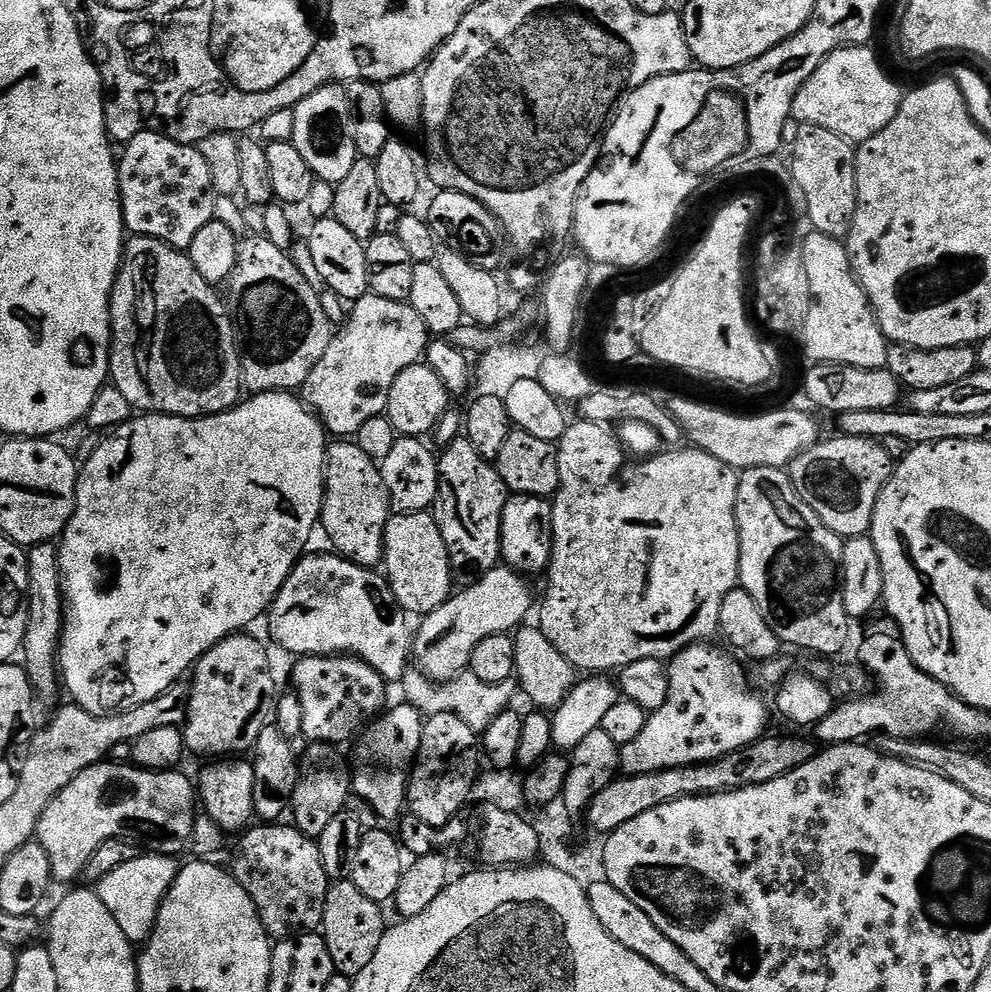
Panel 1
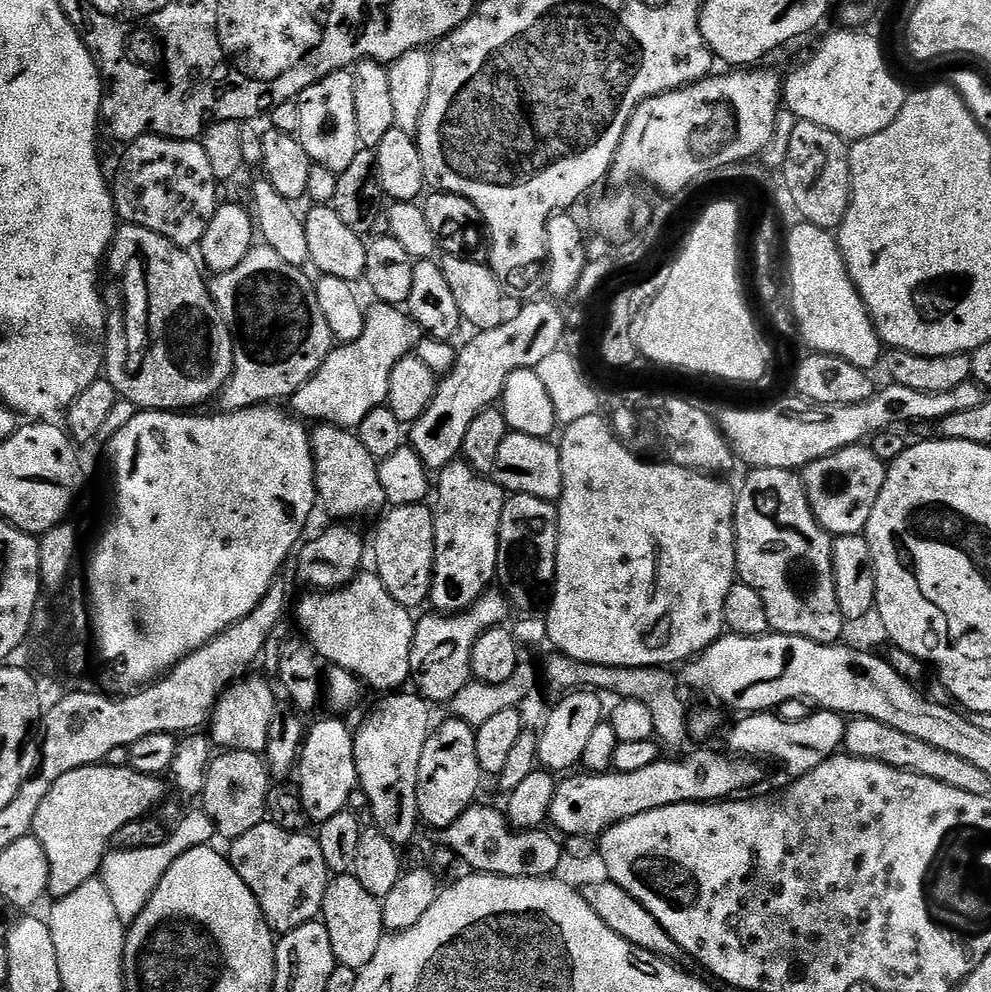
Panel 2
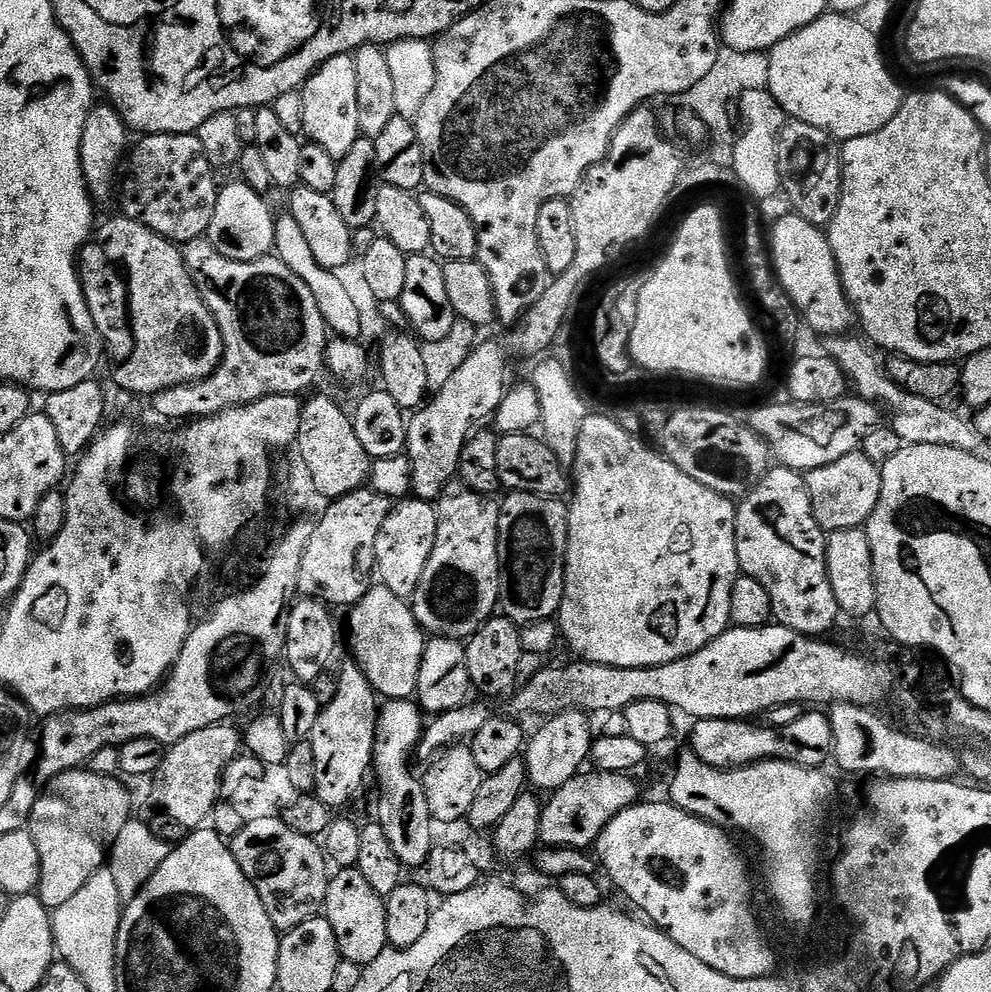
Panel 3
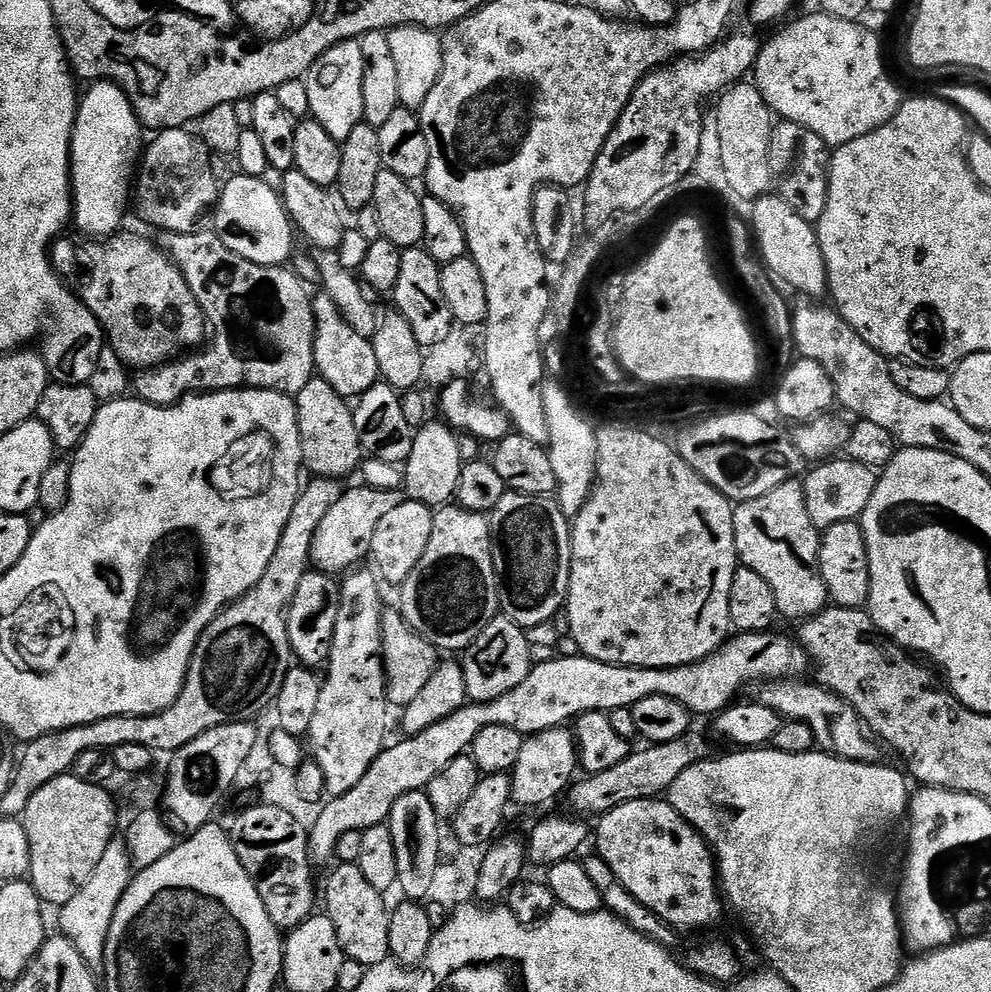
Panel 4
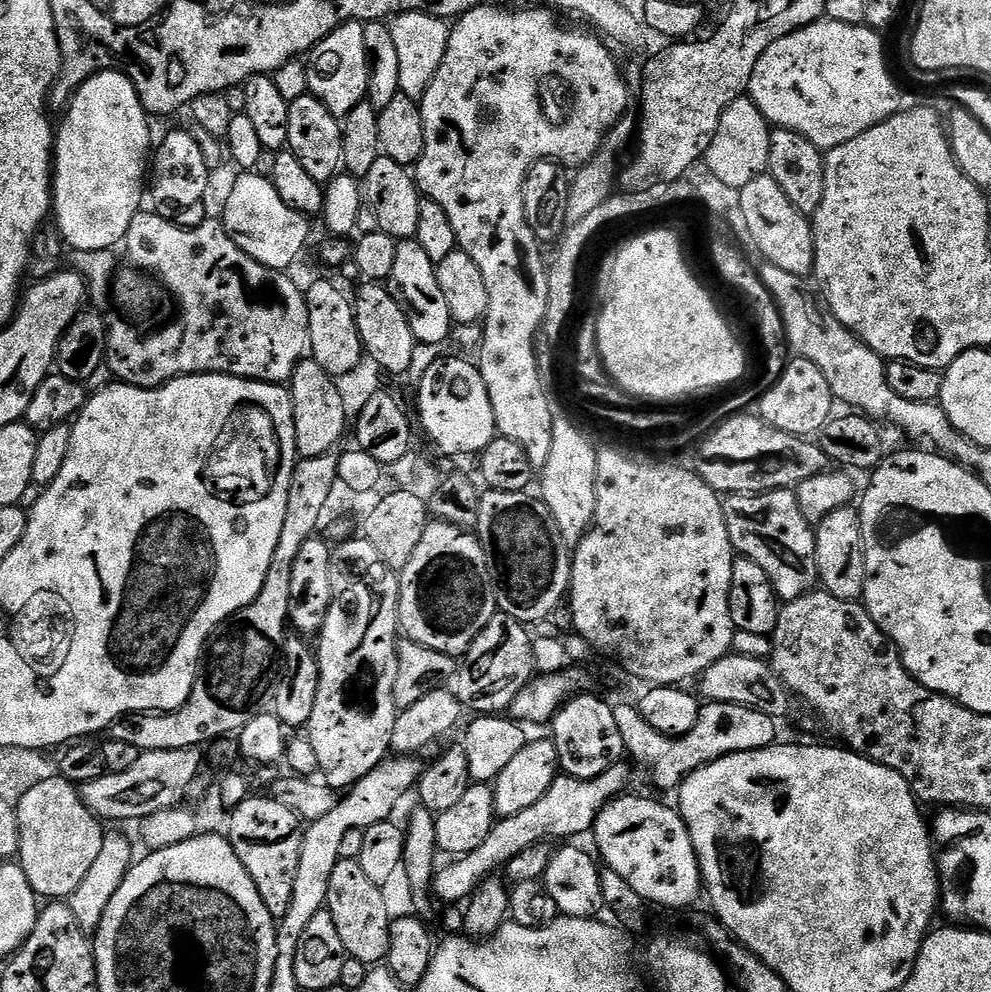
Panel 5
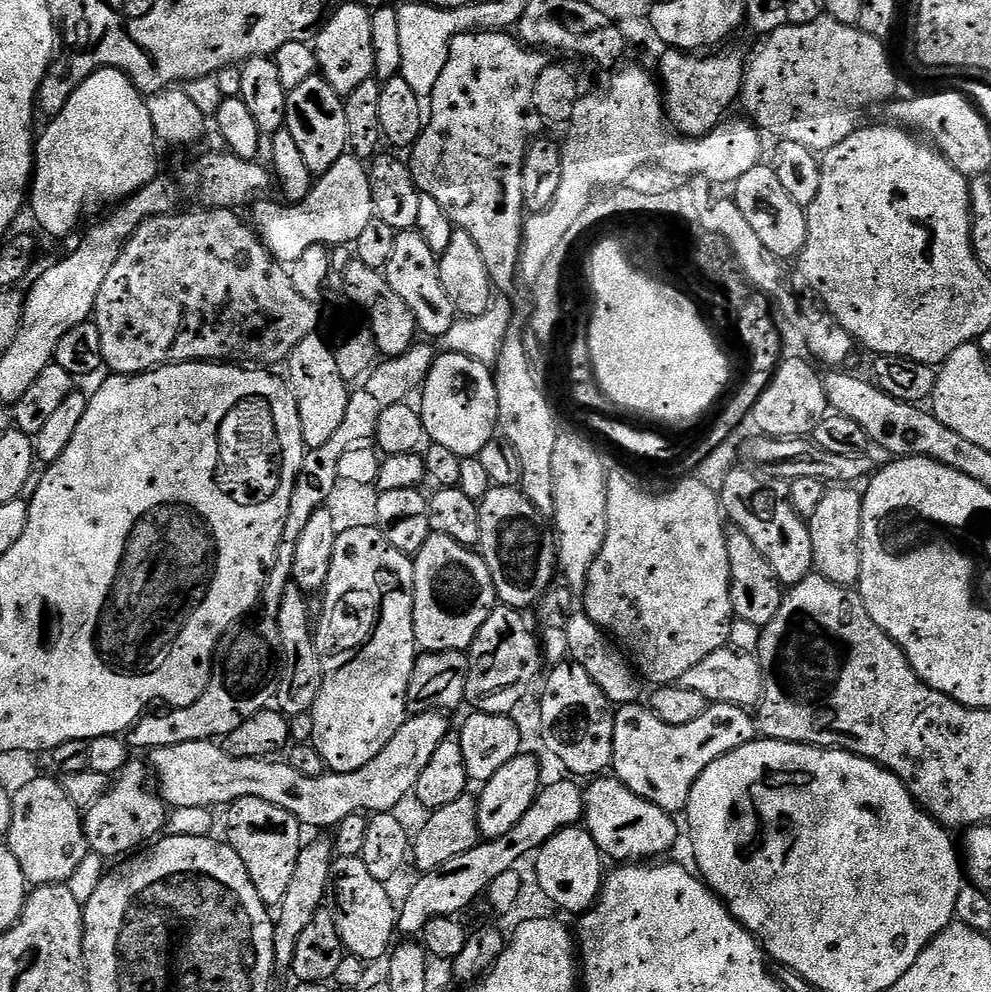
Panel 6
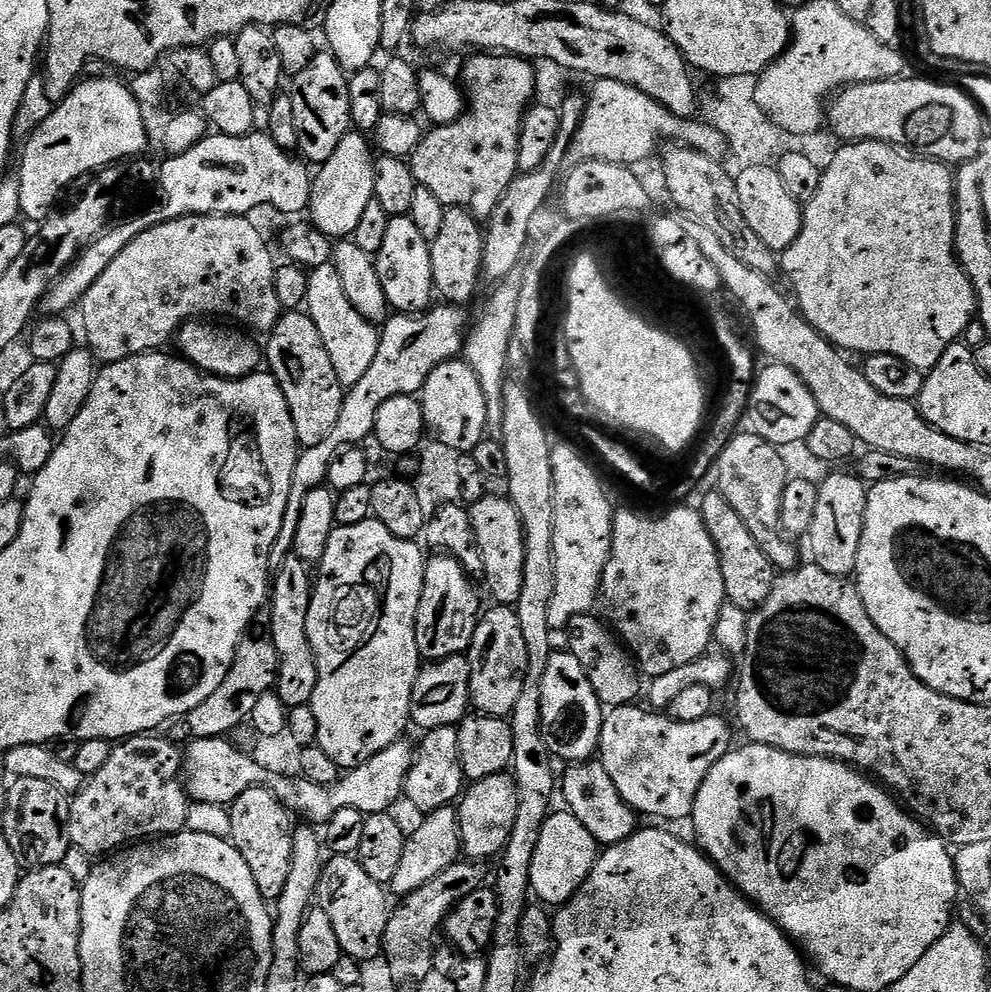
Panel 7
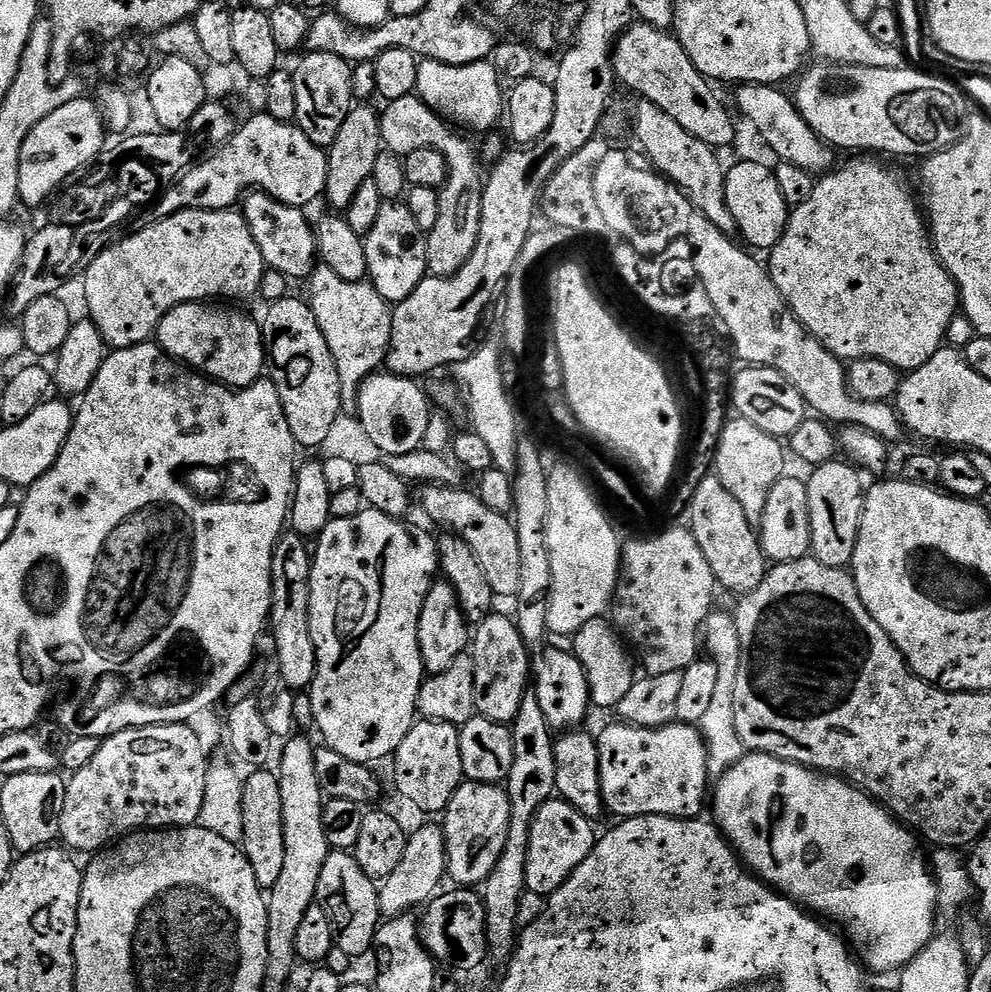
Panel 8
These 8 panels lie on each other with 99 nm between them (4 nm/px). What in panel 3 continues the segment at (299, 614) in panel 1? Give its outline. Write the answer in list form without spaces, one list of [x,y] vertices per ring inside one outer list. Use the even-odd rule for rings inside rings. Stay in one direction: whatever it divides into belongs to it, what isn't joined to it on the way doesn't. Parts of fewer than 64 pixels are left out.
[[[372,586],[347,614],[351,659],[364,671],[373,692],[385,701],[412,700],[418,686],[426,633],[414,618],[411,603],[383,586]]]

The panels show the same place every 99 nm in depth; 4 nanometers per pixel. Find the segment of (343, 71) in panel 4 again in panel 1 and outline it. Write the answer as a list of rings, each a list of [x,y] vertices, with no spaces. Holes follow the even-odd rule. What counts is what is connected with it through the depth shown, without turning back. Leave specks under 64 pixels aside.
[[[327,84],[319,88],[310,98],[296,105],[294,109],[294,134],[291,143],[306,158],[306,166],[310,166],[312,175],[317,180],[325,180],[327,184],[338,185],[342,178],[347,178],[350,170],[354,170],[356,147],[350,127],[350,98],[347,91],[339,84]]]

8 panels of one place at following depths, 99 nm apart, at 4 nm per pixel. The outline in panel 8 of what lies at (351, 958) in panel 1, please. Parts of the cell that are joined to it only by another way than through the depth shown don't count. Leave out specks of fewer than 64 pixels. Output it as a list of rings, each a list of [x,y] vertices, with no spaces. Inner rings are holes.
[[[329,851],[326,866],[322,866],[322,874],[318,877],[316,903],[322,906],[322,910],[326,910],[326,918],[330,918],[332,932],[336,936],[335,947],[346,950],[346,954],[354,958],[360,958],[367,952],[369,955],[373,951],[376,929],[382,923],[378,884],[362,874],[362,866],[358,866],[351,851]]]

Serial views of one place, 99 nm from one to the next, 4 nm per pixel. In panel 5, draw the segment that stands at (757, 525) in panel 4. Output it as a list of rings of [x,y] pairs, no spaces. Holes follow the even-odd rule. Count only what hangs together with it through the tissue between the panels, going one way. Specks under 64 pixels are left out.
[[[779,488],[751,496],[729,495],[723,506],[733,553],[758,562],[781,601],[797,600],[817,587],[816,533],[813,525],[802,518],[793,489]]]

